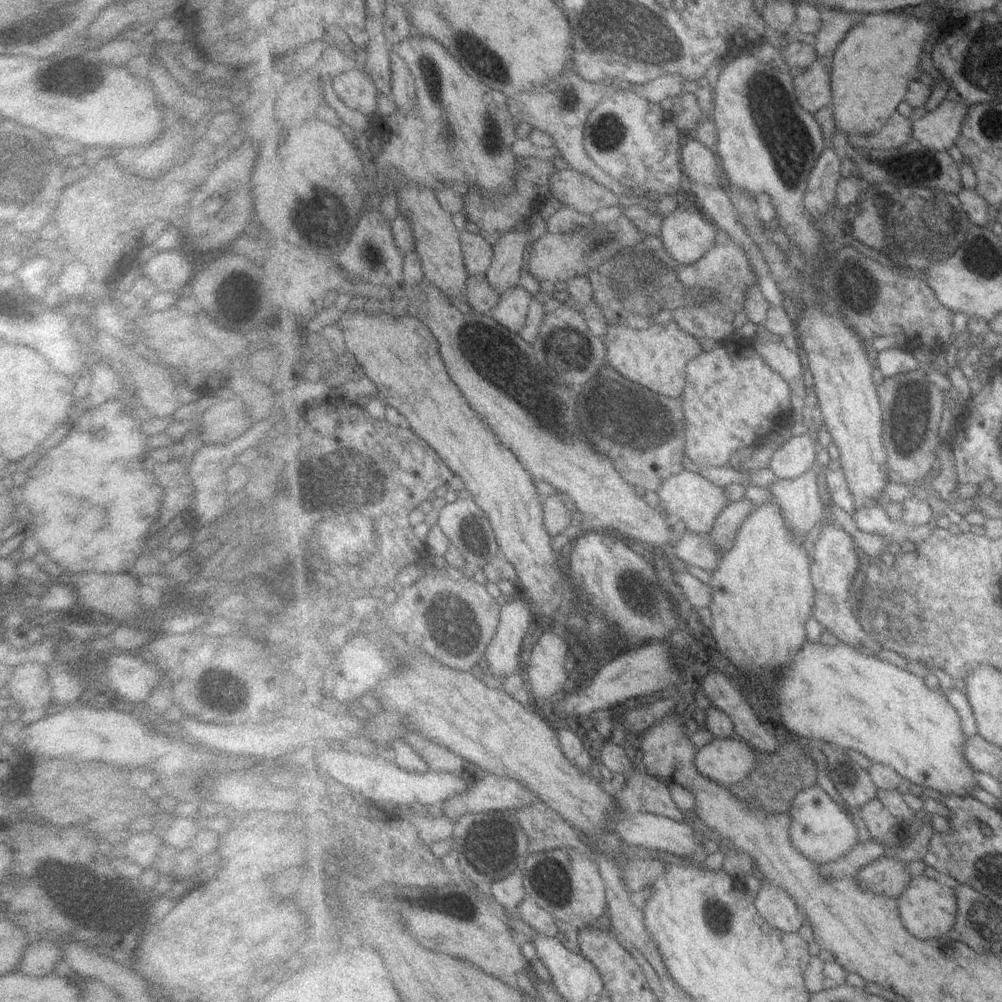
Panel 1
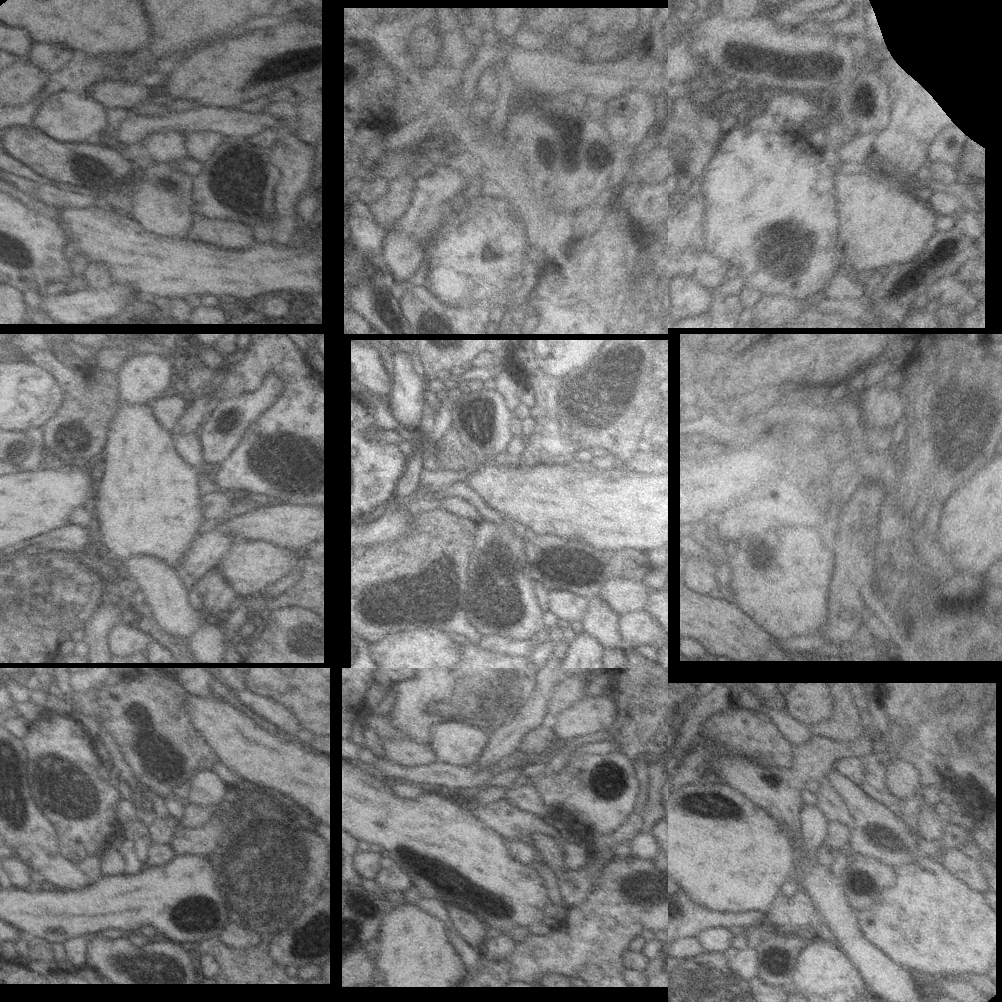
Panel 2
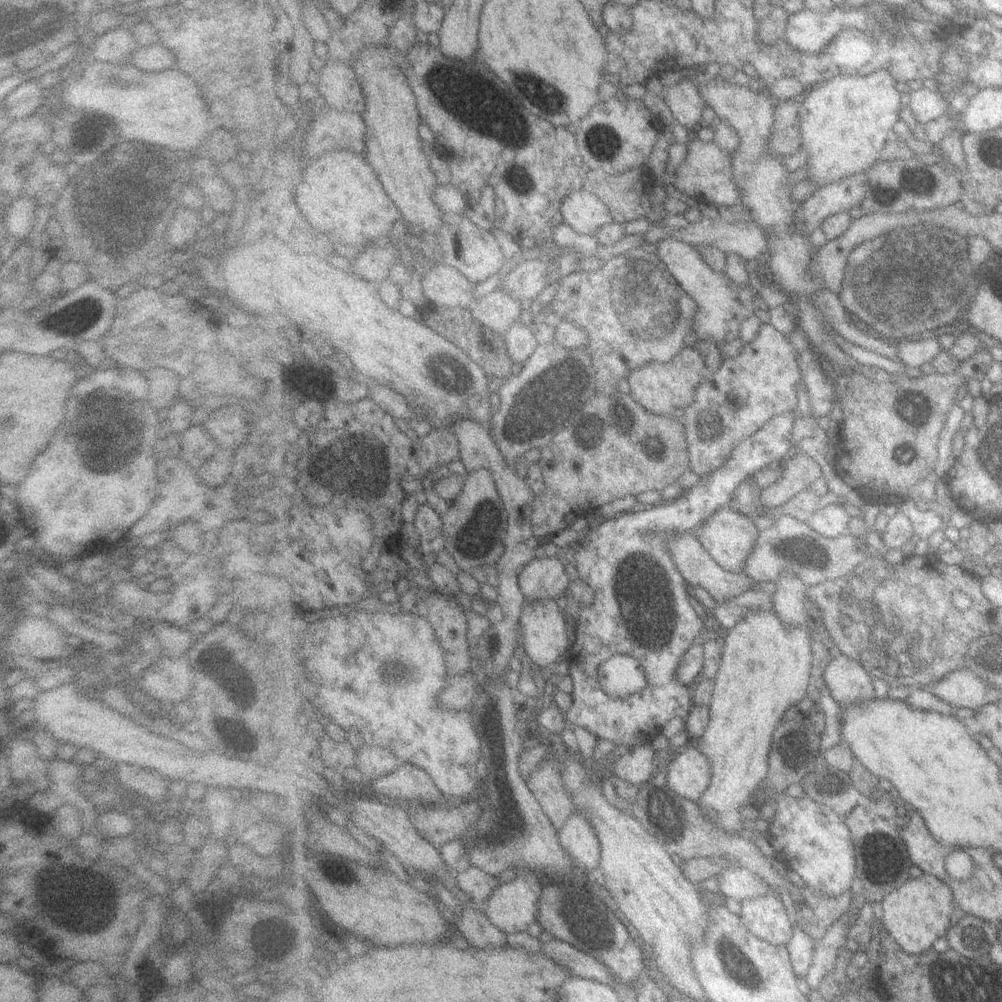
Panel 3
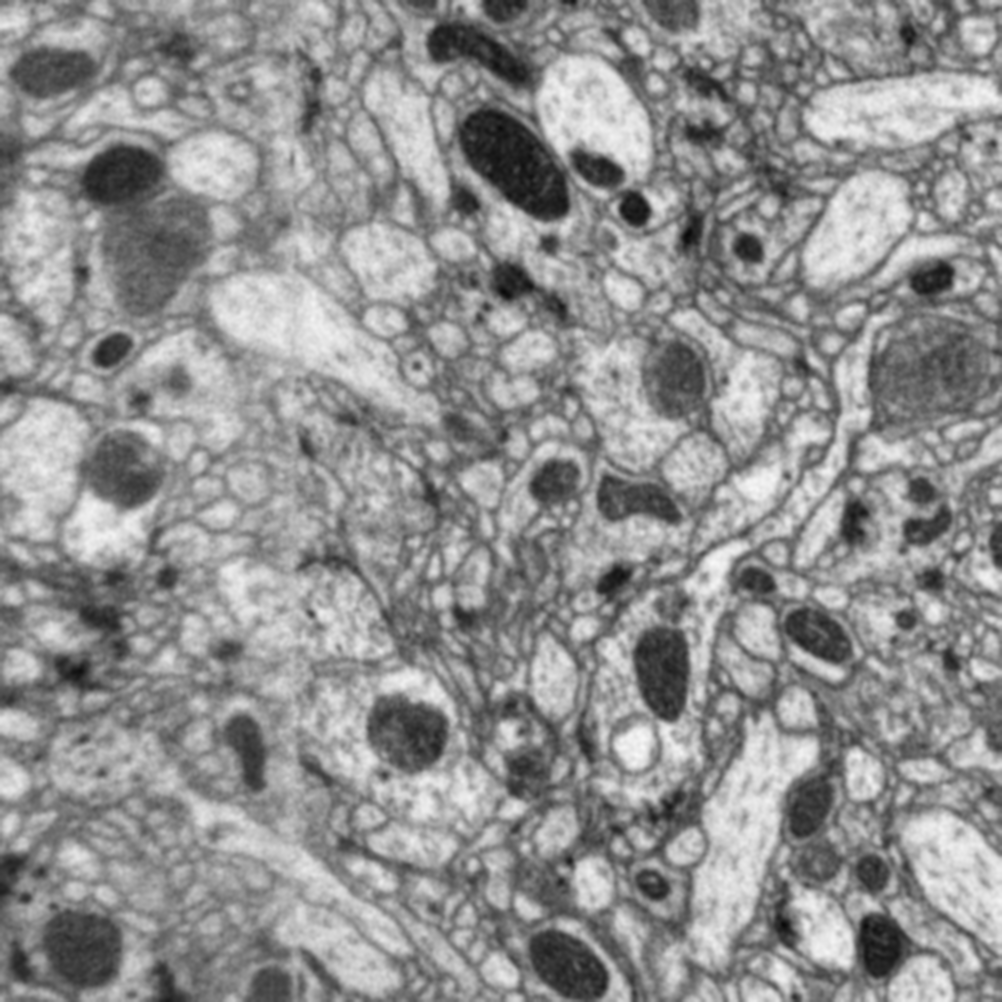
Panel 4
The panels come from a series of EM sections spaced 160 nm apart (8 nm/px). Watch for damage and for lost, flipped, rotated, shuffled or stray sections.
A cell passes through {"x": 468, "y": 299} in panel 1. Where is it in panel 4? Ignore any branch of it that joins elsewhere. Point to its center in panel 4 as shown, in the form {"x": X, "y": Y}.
{"x": 449, "y": 340}

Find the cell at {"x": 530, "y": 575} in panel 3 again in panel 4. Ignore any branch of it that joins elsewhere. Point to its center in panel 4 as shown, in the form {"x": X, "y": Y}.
{"x": 583, "y": 629}

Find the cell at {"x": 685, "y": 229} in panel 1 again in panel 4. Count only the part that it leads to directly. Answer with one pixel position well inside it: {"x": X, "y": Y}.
{"x": 748, "y": 380}

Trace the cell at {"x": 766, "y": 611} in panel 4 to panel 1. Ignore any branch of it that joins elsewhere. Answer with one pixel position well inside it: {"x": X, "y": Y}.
{"x": 687, "y": 496}

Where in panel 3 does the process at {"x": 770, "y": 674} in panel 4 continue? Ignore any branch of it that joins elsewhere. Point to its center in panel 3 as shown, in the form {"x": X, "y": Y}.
{"x": 699, "y": 568}

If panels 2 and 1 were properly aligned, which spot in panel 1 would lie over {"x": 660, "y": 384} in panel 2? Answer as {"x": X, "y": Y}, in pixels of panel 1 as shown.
{"x": 305, "y": 436}

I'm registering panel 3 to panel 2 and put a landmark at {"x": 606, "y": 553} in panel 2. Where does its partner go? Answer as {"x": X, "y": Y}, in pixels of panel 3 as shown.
{"x": 448, "y": 337}

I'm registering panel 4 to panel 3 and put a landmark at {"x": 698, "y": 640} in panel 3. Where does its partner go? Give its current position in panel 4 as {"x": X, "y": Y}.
{"x": 703, "y": 711}

